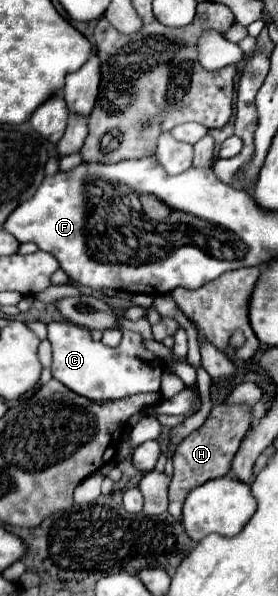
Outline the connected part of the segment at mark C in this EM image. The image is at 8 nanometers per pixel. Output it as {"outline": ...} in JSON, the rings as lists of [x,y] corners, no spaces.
{"outline":[[[51,321],[47,323],[47,339],[53,347],[53,379],[87,399],[123,399],[133,393],[157,392],[160,389],[163,363],[153,351],[145,349],[143,337],[135,331],[125,331],[117,347],[107,347],[101,341],[93,341],[91,331],[81,325],[71,321]]]}

